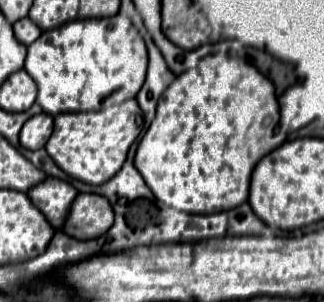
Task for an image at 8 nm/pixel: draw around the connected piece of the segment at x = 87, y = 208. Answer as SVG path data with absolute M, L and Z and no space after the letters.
M79 194L69 206L63 232L77 240L99 238L111 228L113 210L107 198L99 194Z

